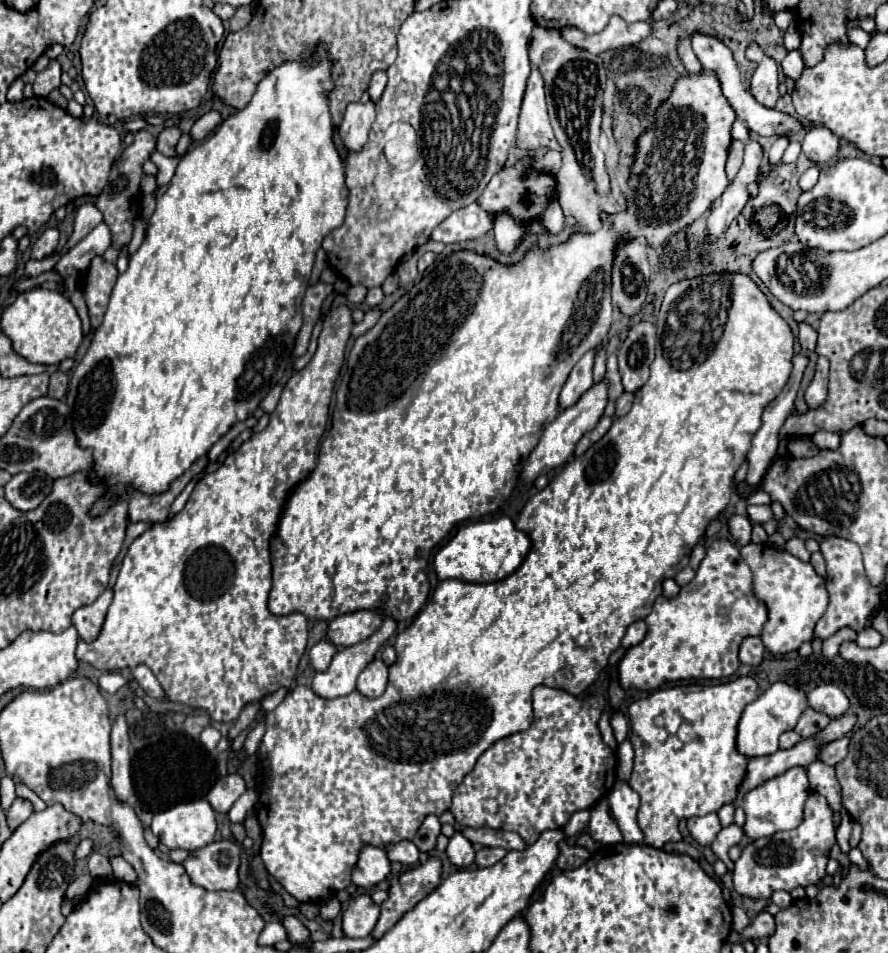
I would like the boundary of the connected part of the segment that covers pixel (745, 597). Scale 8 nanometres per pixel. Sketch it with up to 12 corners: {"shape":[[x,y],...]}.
{"shape":[[728,539],[618,663],[622,687],[724,679],[766,603]]}

